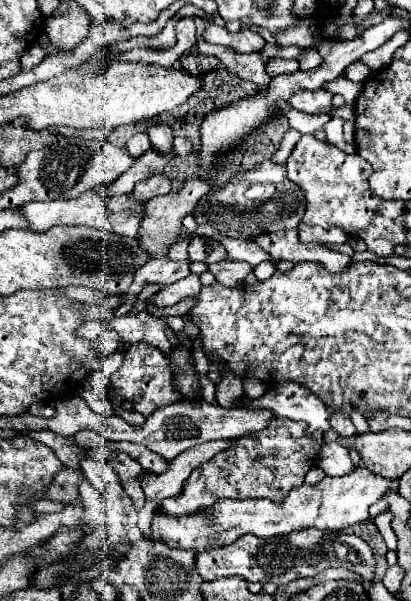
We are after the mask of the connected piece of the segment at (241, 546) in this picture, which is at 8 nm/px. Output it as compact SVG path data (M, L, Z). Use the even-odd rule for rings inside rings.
M299 529L297 533L277 535L271 539L261 539L255 535L243 535L235 543L225 547L215 547L197 553L195 571L205 581L215 581L221 577L243 577L245 581L287 585L299 577L313 577L327 567L345 567L363 577L365 583L373 581L375 559L371 547L357 535L347 535L343 531L323 531L323 529Z

